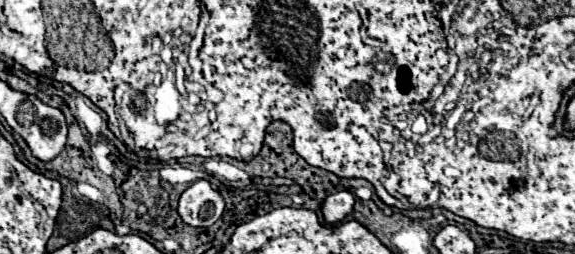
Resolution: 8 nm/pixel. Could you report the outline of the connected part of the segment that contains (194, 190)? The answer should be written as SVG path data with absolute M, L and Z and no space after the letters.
M199 179L189 185L179 197L179 215L187 225L193 227L209 227L213 225L225 209L225 201L221 193L207 181Z

